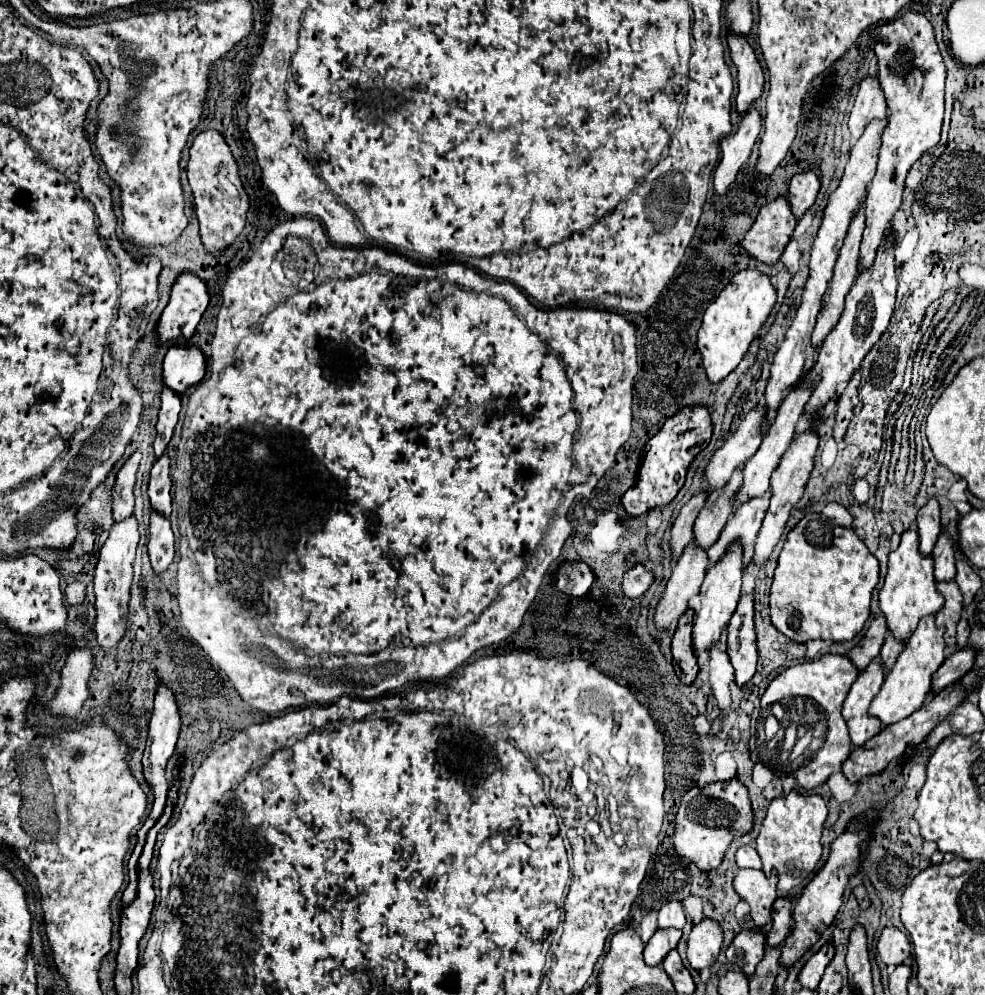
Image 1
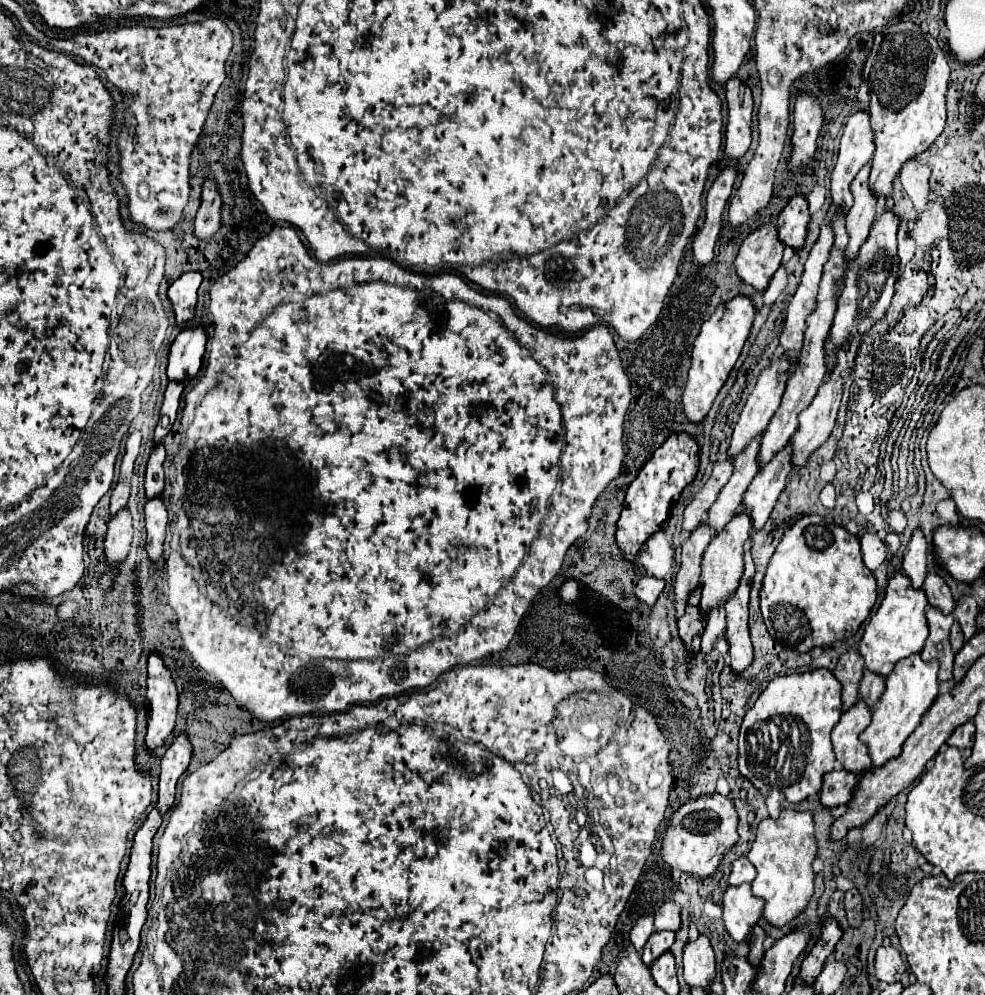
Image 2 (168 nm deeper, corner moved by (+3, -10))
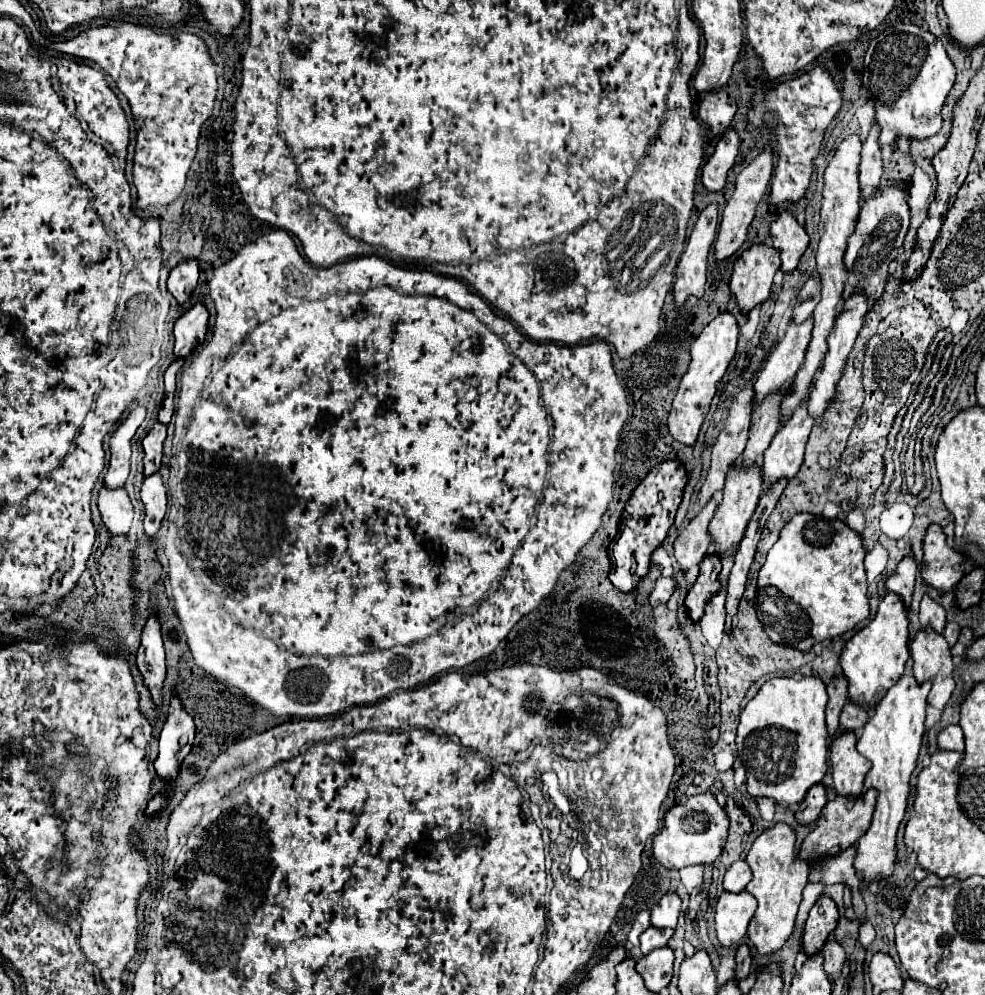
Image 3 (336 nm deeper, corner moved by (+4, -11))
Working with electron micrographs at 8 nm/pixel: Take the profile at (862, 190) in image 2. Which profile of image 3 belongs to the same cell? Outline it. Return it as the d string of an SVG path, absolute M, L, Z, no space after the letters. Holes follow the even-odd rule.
M873 123L861 149L859 183L863 189L863 197L869 197L875 193L875 189L879 187L881 173L883 173L883 157L881 157L881 145L879 145L879 127L877 123Z

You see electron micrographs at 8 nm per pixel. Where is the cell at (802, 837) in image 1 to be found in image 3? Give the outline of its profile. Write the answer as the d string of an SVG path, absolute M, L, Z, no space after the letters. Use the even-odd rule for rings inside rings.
M777 823L775 827L763 831L751 845L745 861L753 871L753 879L749 881L745 891L757 899L757 911L749 925L747 937L757 955L765 957L779 951L793 933L795 915L801 903L801 891L807 885L809 865L795 857L795 831L785 823Z

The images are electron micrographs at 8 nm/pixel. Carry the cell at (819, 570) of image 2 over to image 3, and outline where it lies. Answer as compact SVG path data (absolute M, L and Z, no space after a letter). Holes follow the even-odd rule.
M801 513L793 517L781 531L777 543L769 549L757 577L755 609L757 617L771 637L771 641L799 651L809 651L815 643L853 631L869 617L867 577L865 577L865 549L861 535L849 529L841 519L825 519L815 513Z

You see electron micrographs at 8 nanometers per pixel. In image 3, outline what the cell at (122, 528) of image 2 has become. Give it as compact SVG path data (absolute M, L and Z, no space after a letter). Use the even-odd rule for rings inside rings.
M123 487L119 489L99 489L97 507L101 513L101 519L105 527L111 531L111 535L127 533L133 521L133 505L129 501L129 495Z

